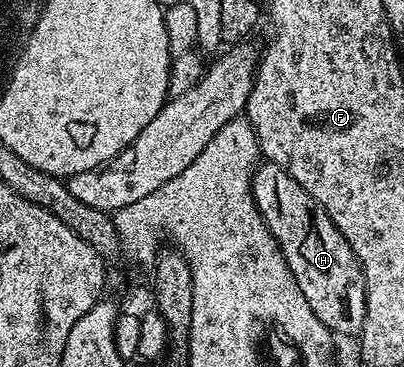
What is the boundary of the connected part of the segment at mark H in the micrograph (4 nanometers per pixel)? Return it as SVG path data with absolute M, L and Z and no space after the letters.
M261 161L252 171L252 199L274 236L311 314L333 335L359 335L366 320L364 269L330 216L284 167Z

